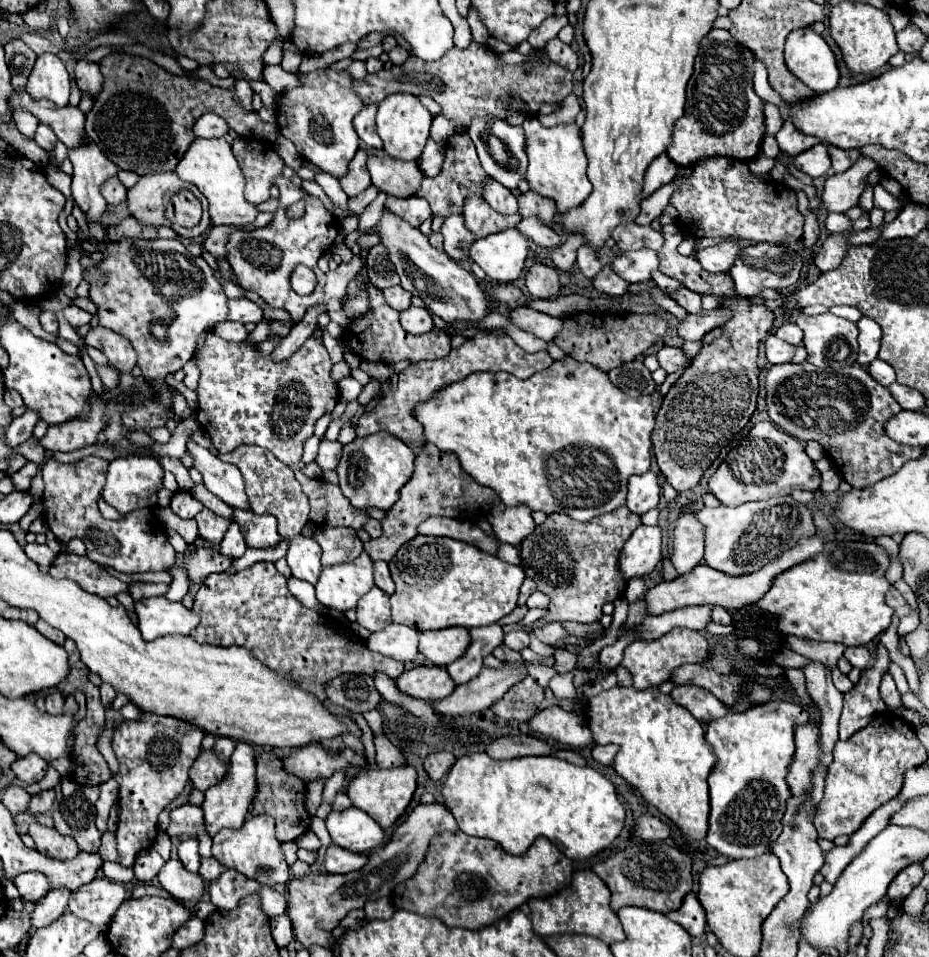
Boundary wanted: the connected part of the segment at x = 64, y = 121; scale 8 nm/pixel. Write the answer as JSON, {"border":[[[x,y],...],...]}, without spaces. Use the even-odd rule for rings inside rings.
{"border":[[[25,92],[23,94],[13,94],[11,96],[11,108],[21,108],[25,106],[31,114],[39,118],[39,122],[51,126],[51,130],[57,134],[57,138],[69,148],[77,148],[83,144],[85,138],[85,114],[79,108],[59,108],[49,100],[33,100]],[[73,138],[73,144],[71,144]]]}

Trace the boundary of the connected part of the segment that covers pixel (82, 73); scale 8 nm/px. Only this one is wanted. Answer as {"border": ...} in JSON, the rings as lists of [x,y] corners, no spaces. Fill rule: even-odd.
{"border":[[[79,60],[75,66],[75,82],[81,92],[89,94],[95,100],[103,88],[103,74],[95,62]]]}

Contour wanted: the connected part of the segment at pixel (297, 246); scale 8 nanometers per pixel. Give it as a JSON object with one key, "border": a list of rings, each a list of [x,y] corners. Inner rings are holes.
{"border":[[[279,174],[273,182],[279,188],[279,208],[271,220],[271,224],[251,230],[251,232],[233,232],[227,242],[227,262],[231,264],[239,284],[247,290],[257,292],[267,304],[273,308],[285,308],[291,316],[291,322],[277,322],[273,320],[269,324],[269,338],[283,338],[295,322],[303,318],[303,314],[311,308],[323,302],[323,288],[325,288],[325,274],[317,268],[317,258],[327,252],[337,234],[339,234],[339,222],[335,216],[323,206],[323,202],[311,194],[307,194],[301,186],[295,186],[291,180],[287,180],[283,174]],[[297,200],[305,200],[305,216],[299,220],[289,220],[285,216],[285,208]],[[297,264],[309,266],[317,274],[317,288],[311,296],[299,296],[291,290],[289,276]]]}

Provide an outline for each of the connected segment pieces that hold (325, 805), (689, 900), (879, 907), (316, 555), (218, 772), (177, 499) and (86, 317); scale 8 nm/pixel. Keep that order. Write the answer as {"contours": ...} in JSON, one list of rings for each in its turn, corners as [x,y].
{"contours":[[[[336,772],[333,775],[334,776],[326,781],[322,795],[322,803],[318,808],[316,815],[328,815],[331,812],[331,805],[335,799],[335,796],[343,786],[346,777],[345,773]]],[[[689,892],[687,898],[683,898],[683,906],[679,910],[669,912],[667,916],[673,922],[681,924],[691,936],[701,936],[705,932],[705,910],[693,892]]],[[[881,900],[881,902],[867,908],[867,914],[863,914],[863,922],[869,922],[873,918],[883,918],[885,914],[887,914],[887,902]]],[[[301,534],[291,538],[291,546],[287,552],[287,564],[295,578],[317,584],[319,574],[321,574],[319,544],[313,542],[313,538],[307,538]]],[[[203,750],[193,762],[189,778],[197,790],[205,792],[209,786],[219,784],[225,778],[225,766],[219,762],[213,750]]],[[[187,490],[175,492],[169,506],[171,506],[171,510],[173,510],[177,516],[181,516],[181,518],[195,518],[195,516],[203,510],[203,504],[201,504],[199,500],[195,500],[193,494],[187,492]]],[[[75,304],[67,306],[67,308],[63,310],[63,314],[65,314],[67,322],[69,322],[73,328],[79,328],[79,326],[83,326],[83,324],[89,324],[89,320],[91,320],[91,314],[85,312],[85,310],[81,310],[81,308],[77,308]]]]}

